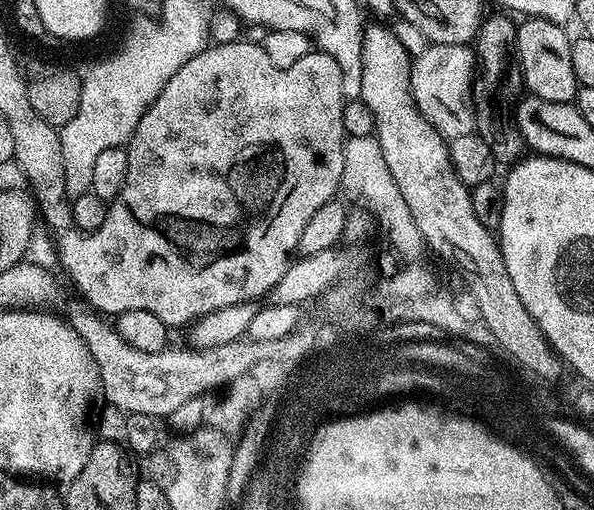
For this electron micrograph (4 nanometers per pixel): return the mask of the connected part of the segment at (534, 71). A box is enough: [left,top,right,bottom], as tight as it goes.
[514,17,576,103]

